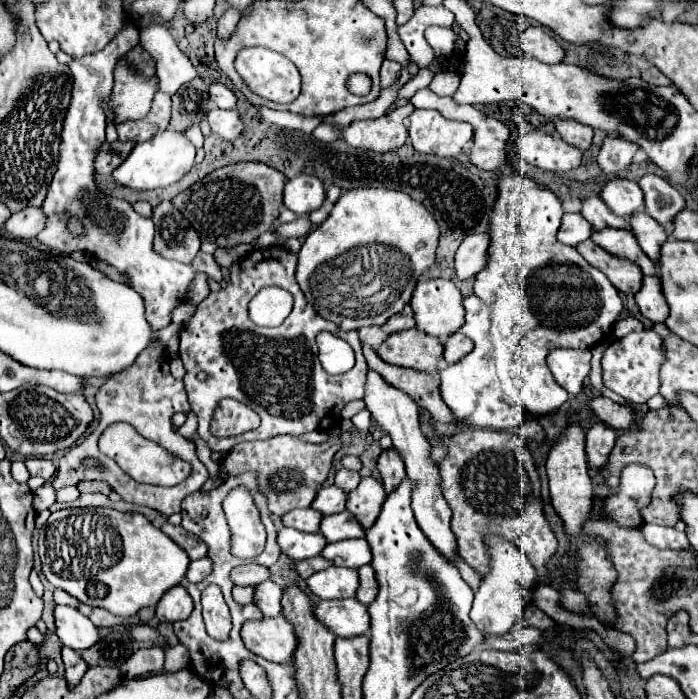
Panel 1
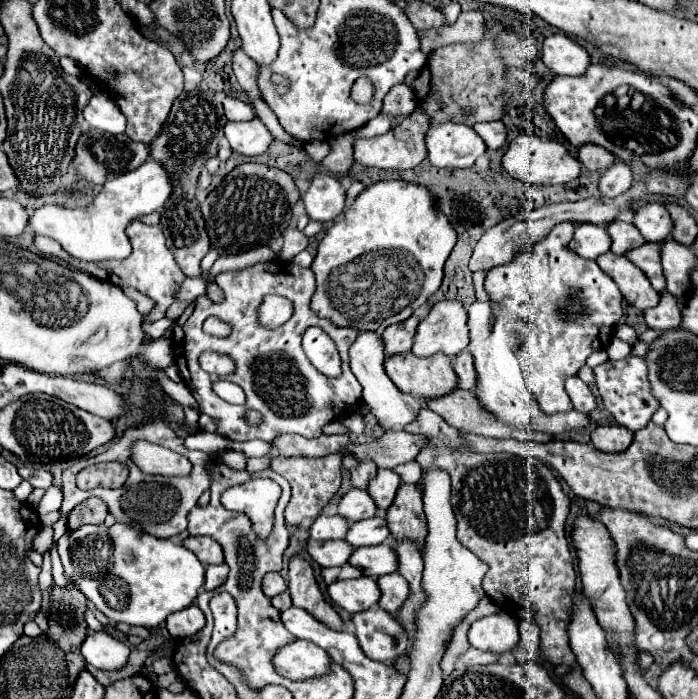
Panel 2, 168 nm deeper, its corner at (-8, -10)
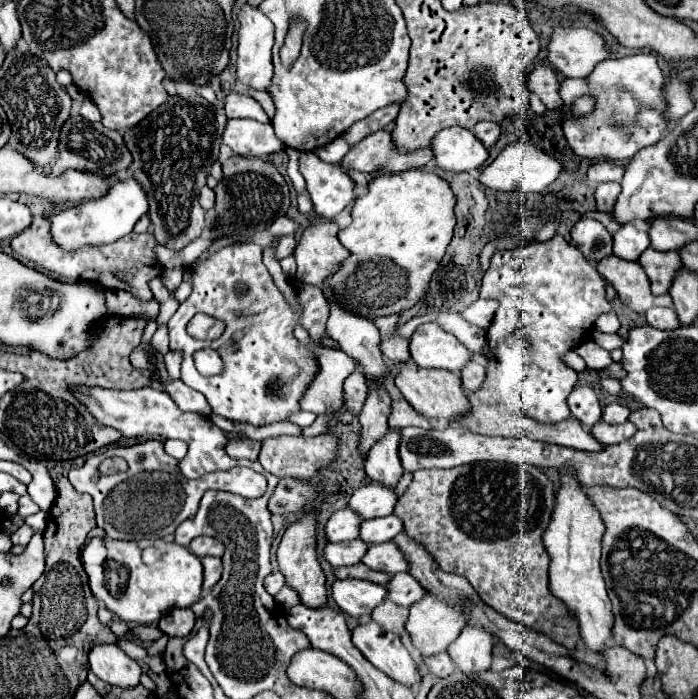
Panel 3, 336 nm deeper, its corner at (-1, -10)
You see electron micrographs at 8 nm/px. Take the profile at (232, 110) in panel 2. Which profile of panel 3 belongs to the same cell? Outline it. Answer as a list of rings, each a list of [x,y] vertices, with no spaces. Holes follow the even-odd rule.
[[[231,92],[225,98],[225,116],[227,118],[253,118],[257,122],[271,122],[257,100],[253,100],[247,94],[239,94],[239,92]]]

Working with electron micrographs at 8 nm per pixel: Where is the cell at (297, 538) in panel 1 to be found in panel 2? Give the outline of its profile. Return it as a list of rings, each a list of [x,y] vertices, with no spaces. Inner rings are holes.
[[[312,538],[306,540],[306,552],[322,568],[346,564],[352,550],[354,548],[346,540],[332,540],[332,542],[320,542],[320,540],[312,540]]]

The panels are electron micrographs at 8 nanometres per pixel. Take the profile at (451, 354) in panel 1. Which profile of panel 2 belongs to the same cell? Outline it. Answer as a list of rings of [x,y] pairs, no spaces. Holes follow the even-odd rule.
[[[468,350],[460,352],[454,360],[454,370],[456,370],[456,376],[458,376],[458,388],[464,388],[464,390],[472,390],[476,386],[476,370],[474,370],[474,360],[472,360],[472,354]]]

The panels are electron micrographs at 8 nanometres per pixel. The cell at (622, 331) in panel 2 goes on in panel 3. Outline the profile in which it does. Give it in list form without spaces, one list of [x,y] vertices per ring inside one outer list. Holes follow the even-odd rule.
[[[605,312],[595,320],[595,330],[599,332],[607,332],[607,334],[615,334],[619,330],[619,320],[615,316],[615,312]]]

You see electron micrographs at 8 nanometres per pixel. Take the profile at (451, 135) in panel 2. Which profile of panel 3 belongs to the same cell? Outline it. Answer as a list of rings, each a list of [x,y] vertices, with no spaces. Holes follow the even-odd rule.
[[[459,126],[441,130],[433,138],[431,150],[435,154],[437,166],[451,172],[477,170],[489,156],[485,146],[475,138],[475,134]]]

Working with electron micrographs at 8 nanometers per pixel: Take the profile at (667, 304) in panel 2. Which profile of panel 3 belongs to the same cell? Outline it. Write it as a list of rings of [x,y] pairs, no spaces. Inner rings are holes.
[[[651,308],[647,310],[645,316],[647,316],[647,324],[657,330],[673,330],[681,326],[673,308]]]

